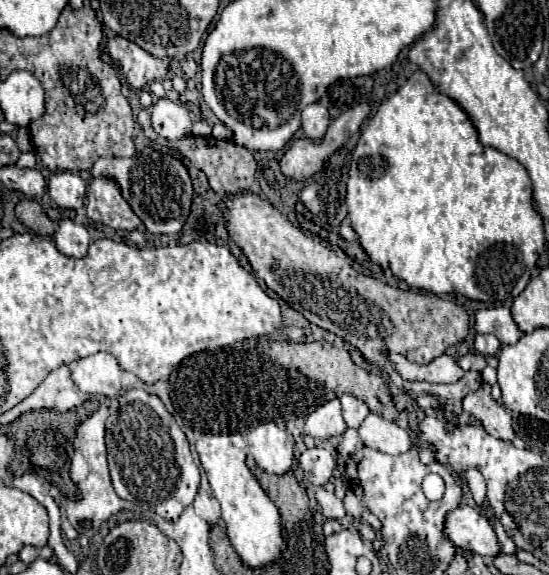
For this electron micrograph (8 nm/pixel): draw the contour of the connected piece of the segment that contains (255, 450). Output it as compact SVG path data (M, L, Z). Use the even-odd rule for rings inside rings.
M275 422L257 426L247 436L251 456L267 474L285 474L293 466L293 438Z

